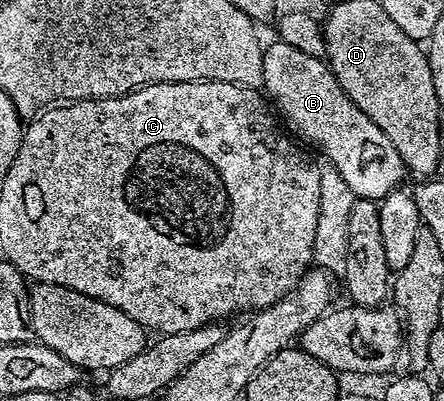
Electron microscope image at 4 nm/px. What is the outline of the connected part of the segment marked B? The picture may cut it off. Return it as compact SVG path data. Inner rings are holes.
M272 43L272 47L268 46L263 52L263 87L278 114L289 127L291 122L290 130L296 136L304 135L313 146L323 150L327 158L324 160L345 177L345 185L353 189L356 197L383 200L403 183L405 176L403 158L393 149L393 141L353 105L323 59L309 57L309 53L293 49L293 45Z

